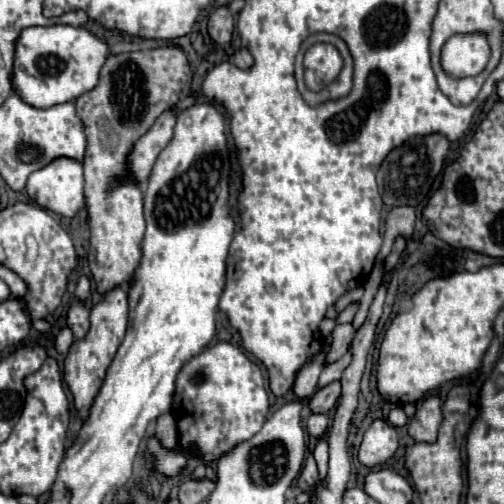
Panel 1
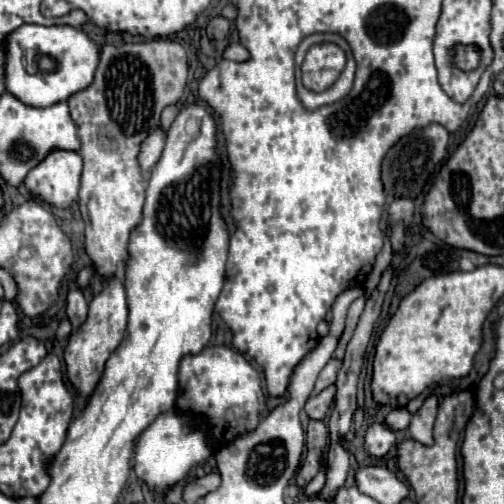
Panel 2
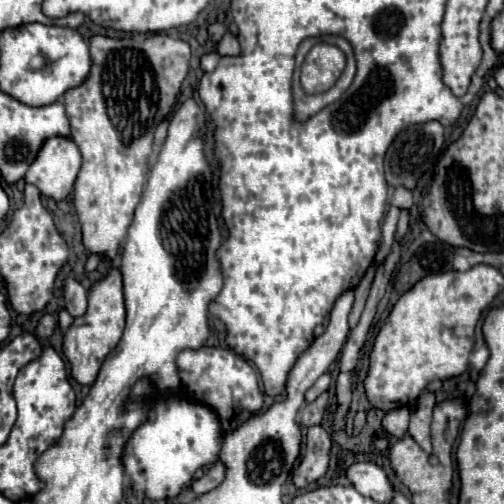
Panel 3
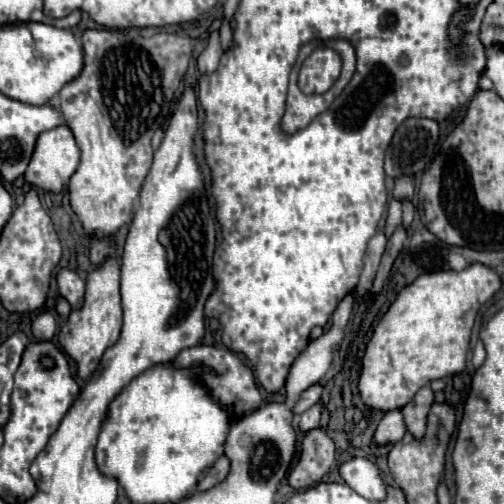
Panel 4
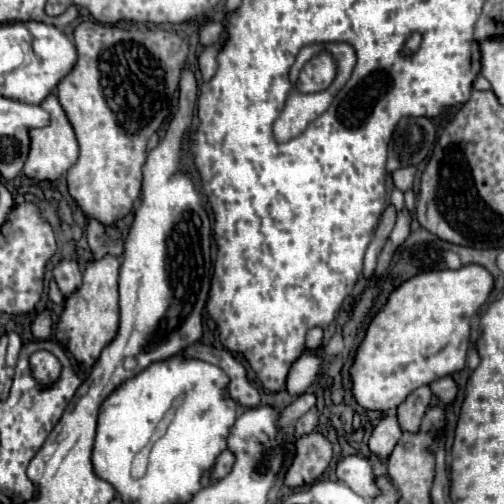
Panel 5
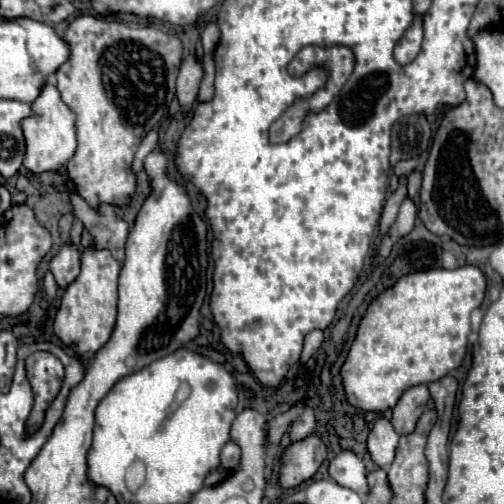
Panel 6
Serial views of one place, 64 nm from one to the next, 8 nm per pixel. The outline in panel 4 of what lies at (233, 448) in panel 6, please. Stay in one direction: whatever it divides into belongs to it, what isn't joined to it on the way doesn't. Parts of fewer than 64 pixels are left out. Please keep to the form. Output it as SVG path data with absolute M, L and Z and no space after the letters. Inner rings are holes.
M220 456L220 458L216 460L216 464L214 464L214 466L208 470L208 474L204 476L204 480L200 480L198 490L208 490L208 488L212 488L212 486L220 484L220 482L226 478L228 468L230 468L228 458L226 458L226 456Z

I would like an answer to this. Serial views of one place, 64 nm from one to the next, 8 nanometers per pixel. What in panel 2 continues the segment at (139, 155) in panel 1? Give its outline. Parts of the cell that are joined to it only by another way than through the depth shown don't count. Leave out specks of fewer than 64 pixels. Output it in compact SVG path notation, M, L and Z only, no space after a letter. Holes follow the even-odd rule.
M158 128L156 132L152 132L144 140L142 152L140 152L140 166L142 166L142 170L150 170L158 162L160 154L162 154L162 148L164 148L164 138L166 138L166 134Z

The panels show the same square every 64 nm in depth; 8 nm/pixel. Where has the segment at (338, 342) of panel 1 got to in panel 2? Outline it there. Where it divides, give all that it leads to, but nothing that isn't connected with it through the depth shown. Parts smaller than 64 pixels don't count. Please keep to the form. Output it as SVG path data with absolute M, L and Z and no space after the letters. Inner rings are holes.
M366 290L352 302L352 306L350 306L350 310L348 310L346 328L344 328L344 334L342 334L342 338L340 338L338 348L336 348L336 352L334 352L334 356L336 356L338 360L344 356L344 348L346 348L346 344L348 344L348 340L350 340L350 336L352 336L356 324L358 324L358 318L360 318L360 314L362 314L362 310L364 310L364 302L366 302Z

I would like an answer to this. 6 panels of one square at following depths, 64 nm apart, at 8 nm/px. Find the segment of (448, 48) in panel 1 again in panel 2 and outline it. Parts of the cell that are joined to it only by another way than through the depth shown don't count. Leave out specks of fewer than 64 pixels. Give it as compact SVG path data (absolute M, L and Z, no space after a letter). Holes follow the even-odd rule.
M458 46L458 66L462 70L474 70L478 64L478 52L472 46Z

